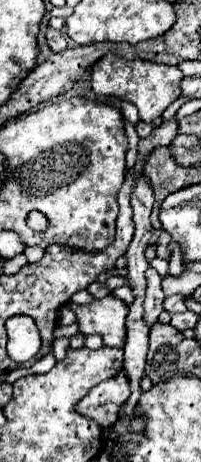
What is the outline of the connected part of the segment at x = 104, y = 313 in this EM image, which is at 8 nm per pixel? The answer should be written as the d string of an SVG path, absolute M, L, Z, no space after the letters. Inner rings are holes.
M105 296L101 300L95 300L93 306L71 306L71 302L67 304L69 308L73 308L73 312L77 314L77 324L81 328L83 334L101 334L105 346L111 348L123 348L125 346L125 316L127 316L127 304L115 296Z

